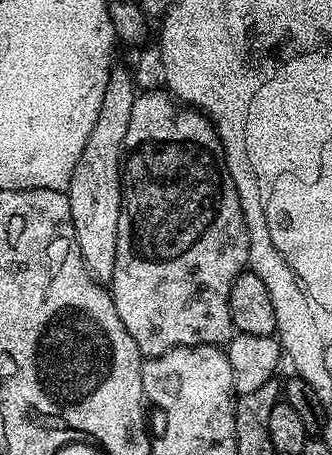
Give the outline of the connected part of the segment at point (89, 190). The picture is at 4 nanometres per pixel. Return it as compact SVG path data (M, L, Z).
M111 67L107 88L104 90L104 102L96 118L96 126L92 126L92 134L88 134L88 142L84 142L80 162L76 162L76 170L72 170L68 189L72 222L76 230L80 254L90 275L99 282L109 282L116 266L118 223L122 213L124 159L122 147L124 134L128 134L128 118L132 118L132 102L135 95L135 77L131 69Z

